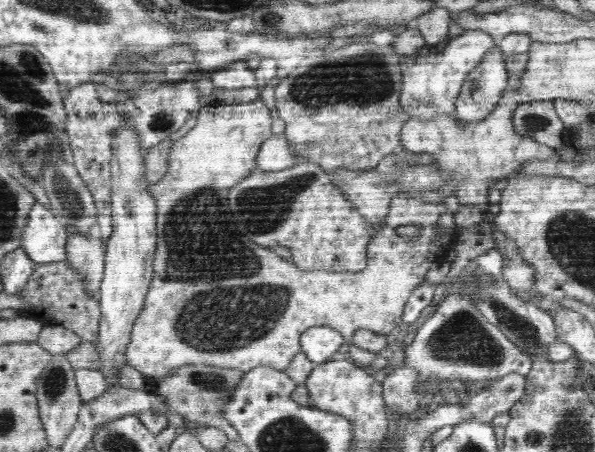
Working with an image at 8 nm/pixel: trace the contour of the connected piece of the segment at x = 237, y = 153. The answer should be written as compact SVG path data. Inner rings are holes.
M256 99L254 100L254 102L246 102L244 104L224 104L222 102L214 103L213 106L206 106L204 109L199 110L197 112L197 115L198 115L198 120L196 120L196 126L194 126L194 128L192 128L192 130L190 130L184 137L172 143L172 146L171 146L171 149L169 150L169 155L168 155L167 173L164 175L164 178L162 178L162 180L159 180L156 184L152 185L152 188L150 188L151 195L155 196L155 198L157 199L157 212L156 212L156 234L157 234L156 246L157 248L156 248L156 254L153 260L154 276L153 276L153 279L151 280L148 292L145 294L145 301L144 301L143 307L141 308L140 312L137 314L137 317L135 318L133 322L133 326L131 328L132 336L130 336L129 338L128 346L126 346L124 350L125 358L127 358L127 364L132 366L132 368L136 368L136 370L138 370L138 372L140 372L140 374L144 376L146 382L150 386L159 384L161 381L163 381L165 377L170 376L170 374L175 374L176 370L180 369L180 366L187 366L187 365L212 365L212 366L218 366L222 368L240 369L240 371L244 371L245 373L247 373L249 370L252 370L253 368L256 368L257 366L266 365L274 369L280 369L280 371L284 371L285 368L288 368L291 358L293 356L296 356L296 354L298 354L301 351L301 345L299 341L300 341L300 338L302 337L302 333L307 328L310 328L313 326L328 325L334 328L334 330L339 330L340 333L342 333L346 343L348 343L350 346L349 356L350 358L352 358L352 360L354 360L353 361L354 364L356 364L357 366L362 366L363 368L367 368L367 369L377 368L378 366L374 366L374 364L382 364L382 360L378 360L378 358L380 357L376 353L366 351L358 347L354 347L354 342L353 342L354 335L353 334L356 332L356 330L363 329L363 328L370 329L374 331L375 333L380 333L383 335L390 334L390 332L392 332L392 330L394 330L394 328L396 328L396 326L398 326L398 324L402 322L402 313L404 312L404 306L406 306L406 302L408 302L408 298L410 298L410 295L412 294L412 292L414 292L414 290L416 290L416 287L424 281L425 274L426 272L428 272L428 270L430 270L430 266L432 266L432 264L434 264L435 262L446 263L448 252L452 250L454 244L456 243L456 237L452 237L452 235L450 235L448 231L442 231L442 229L439 229L438 218L440 218L440 214L442 212L441 206L439 204L432 204L432 202L421 202L419 199L422 198L422 196L424 196L424 192L422 192L421 194L421 192L416 191L412 194L411 189L410 189L409 194L403 194L404 190L402 190L402 184L398 184L398 182L394 182L394 184L388 184L388 186L386 186L386 184L384 184L384 180L382 180L382 176L380 176L380 174L378 174L376 170L358 170L358 169L335 170L333 174L330 175L330 177L332 179L336 178L336 182L340 182L340 186L344 186L344 190L348 190L348 194L352 194L352 198L356 198L356 202L360 202L360 206L364 206L364 210L368 210L368 218L384 218L385 220L382 220L382 222L384 222L383 223L384 226L388 226L388 227L386 227L384 231L381 230L381 233L376 232L375 237L368 244L368 250L370 252L370 256L367 258L366 266L364 266L364 268L360 271L354 272L354 271L329 271L328 269L308 269L308 270L300 269L300 266L296 265L292 260L286 261L286 259L283 259L282 257L280 257L280 255L278 255L278 253L276 253L276 251L274 251L273 249L260 246L256 243L252 243L252 241L250 241L248 237L245 237L244 235L242 235L242 233L238 232L236 226L233 224L231 220L231 214L230 214L231 211L228 206L229 193L231 192L232 186L236 186L236 184L239 184L240 180L243 180L243 178L250 176L250 174L255 171L256 158L258 158L260 146L263 146L264 142L268 142L268 140L270 140L270 138L273 136L272 135L272 122L273 122L272 110L268 109L263 104L261 99ZM408 224L413 224L418 227L418 230L420 230L421 232L419 234L419 237L416 237L415 239L404 239L400 237L398 233L396 233L397 227L405 226Z

